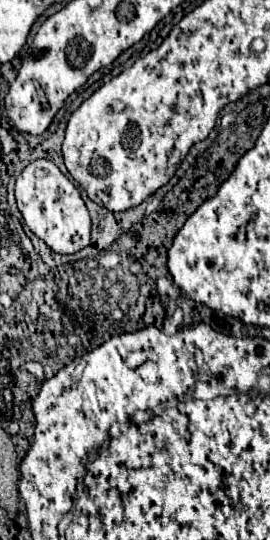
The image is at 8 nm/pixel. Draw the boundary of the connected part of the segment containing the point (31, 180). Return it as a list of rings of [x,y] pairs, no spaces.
[[[50,160],[30,162],[16,178],[16,204],[28,228],[58,254],[74,254],[90,244],[90,214],[74,182]]]

